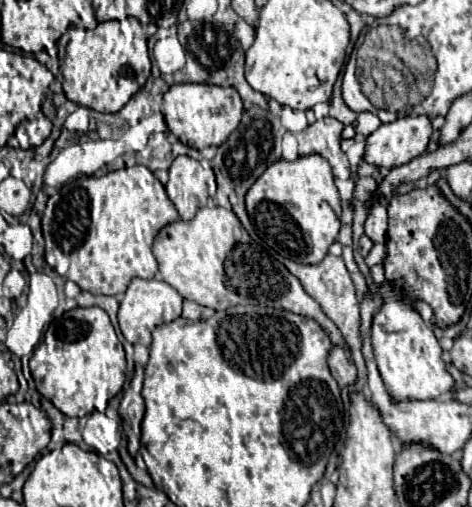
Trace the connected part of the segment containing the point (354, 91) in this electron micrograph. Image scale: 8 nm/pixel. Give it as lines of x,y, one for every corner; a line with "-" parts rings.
347,62
347,66
345,66
345,74
343,74
343,100
345,100
345,104
347,104
353,112
365,112
365,110
367,110
367,112
373,112
373,114
381,116
381,122
383,122
383,124
389,122
387,114
391,114
391,112
379,110
379,108
375,108
375,106
367,100
367,96
361,92
361,86
359,86
359,82
357,82
355,64
349,64
349,62

